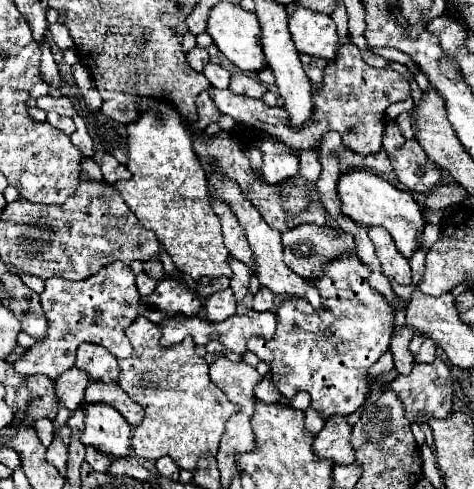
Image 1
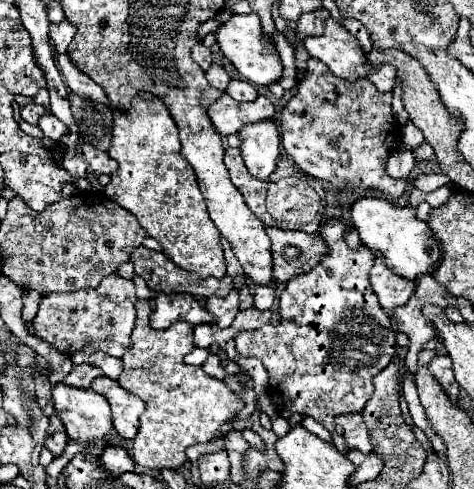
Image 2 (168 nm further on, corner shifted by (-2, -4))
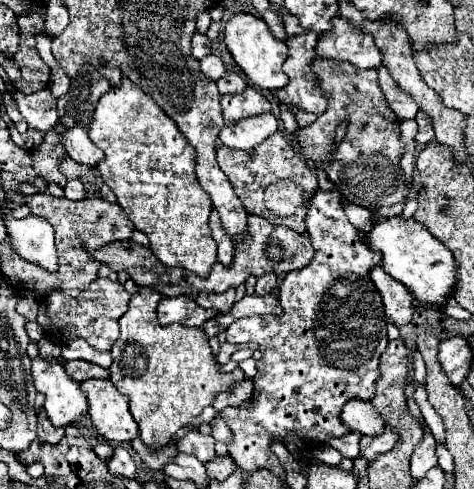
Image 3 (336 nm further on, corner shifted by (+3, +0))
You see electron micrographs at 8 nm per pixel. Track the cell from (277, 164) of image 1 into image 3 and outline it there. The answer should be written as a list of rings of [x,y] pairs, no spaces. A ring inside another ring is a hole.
[[[262,113],[258,117],[246,117],[238,125],[226,125],[220,131],[220,141],[226,147],[250,151],[254,145],[262,143],[266,137],[276,133],[278,121],[272,113]]]

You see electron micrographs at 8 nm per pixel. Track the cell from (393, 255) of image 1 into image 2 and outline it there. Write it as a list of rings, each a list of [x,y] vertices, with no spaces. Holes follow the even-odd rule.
[[[377,253],[375,257],[375,265],[369,271],[369,279],[385,311],[393,311],[397,305],[405,305],[415,293],[415,283],[399,277],[393,269],[387,269],[381,253]]]

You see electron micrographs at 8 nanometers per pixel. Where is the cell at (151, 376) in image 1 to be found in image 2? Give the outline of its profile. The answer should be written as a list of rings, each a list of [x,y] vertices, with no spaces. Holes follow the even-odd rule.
[[[137,301],[137,321],[131,333],[133,345],[123,359],[123,373],[117,383],[129,393],[145,401],[147,409],[141,415],[141,427],[133,439],[133,461],[149,469],[179,469],[187,461],[187,447],[211,441],[219,435],[219,429],[237,415],[245,403],[237,393],[229,391],[223,381],[209,377],[201,367],[183,363],[183,357],[195,347],[191,323],[179,321],[167,331],[155,331],[149,327],[149,301]]]

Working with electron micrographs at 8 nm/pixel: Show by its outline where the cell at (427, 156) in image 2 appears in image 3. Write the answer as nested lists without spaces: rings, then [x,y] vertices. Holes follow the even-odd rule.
[[[422,111],[416,115],[416,123],[418,123],[416,143],[418,143],[418,147],[424,147],[426,143],[430,143],[434,139],[434,127],[430,125],[430,117],[426,117],[426,113],[422,113]]]

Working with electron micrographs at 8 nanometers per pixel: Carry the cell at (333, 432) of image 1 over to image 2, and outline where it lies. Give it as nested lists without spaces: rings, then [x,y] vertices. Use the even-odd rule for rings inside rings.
[[[361,413],[339,415],[339,417],[335,417],[335,423],[339,423],[343,427],[343,439],[349,449],[359,449],[361,453],[371,453],[369,433],[367,433]]]

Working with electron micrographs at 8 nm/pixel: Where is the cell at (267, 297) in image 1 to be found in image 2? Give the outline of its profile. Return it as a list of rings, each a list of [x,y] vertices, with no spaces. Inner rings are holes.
[[[261,285],[255,289],[255,307],[257,309],[271,309],[273,307],[273,301],[275,301],[275,287],[271,285]]]

